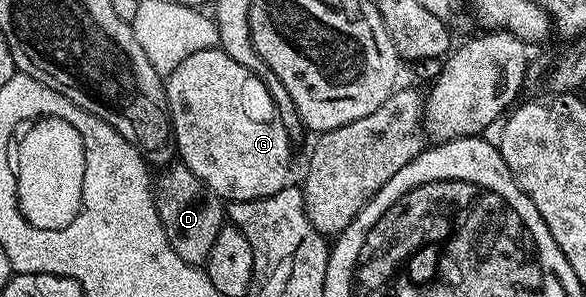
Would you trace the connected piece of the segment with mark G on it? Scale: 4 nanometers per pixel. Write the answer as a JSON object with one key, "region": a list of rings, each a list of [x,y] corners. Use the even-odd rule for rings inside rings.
{"region":[[[217,47],[206,51],[194,51],[194,55],[190,55],[190,59],[178,63],[175,71],[167,74],[166,88],[168,90],[168,116],[172,118],[175,152],[183,165],[190,171],[194,171],[194,175],[198,175],[198,179],[202,179],[202,183],[206,183],[206,187],[210,187],[210,191],[214,191],[225,202],[253,201],[274,195],[289,185],[288,172],[292,169],[292,145],[294,145],[294,141],[293,138],[289,137],[286,127],[282,123],[280,112],[276,109],[270,91],[261,83],[256,74],[250,72],[246,67],[242,67],[242,63],[234,63],[234,59],[230,59],[230,55],[226,55],[223,49]]]}

